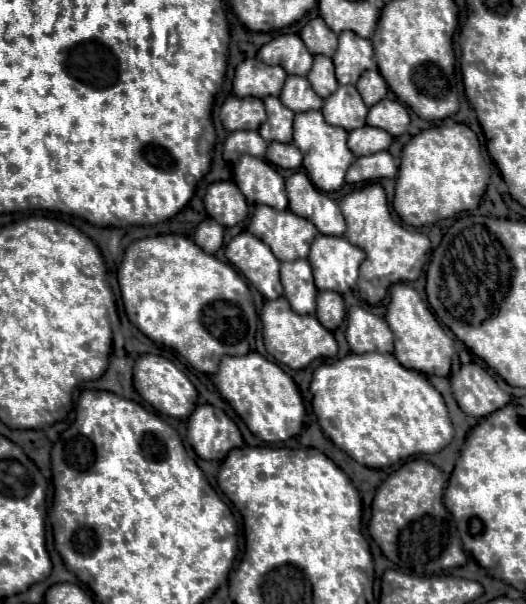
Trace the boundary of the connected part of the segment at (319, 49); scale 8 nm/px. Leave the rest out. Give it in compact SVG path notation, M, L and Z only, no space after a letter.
M316 17L304 25L300 31L300 39L308 47L312 55L326 55L332 57L336 47L338 47L338 35L334 35L322 17Z

